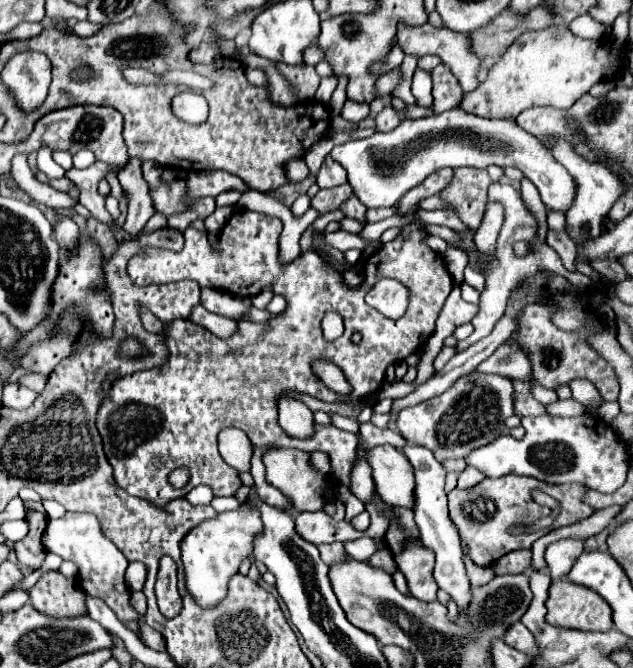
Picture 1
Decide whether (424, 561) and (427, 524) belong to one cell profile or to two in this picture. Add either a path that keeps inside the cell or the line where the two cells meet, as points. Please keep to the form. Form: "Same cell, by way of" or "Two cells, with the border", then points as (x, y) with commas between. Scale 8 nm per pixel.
Two cells, with the border (420, 541), (433, 550), (433, 555), (435, 555), (433, 575), (439, 588)

